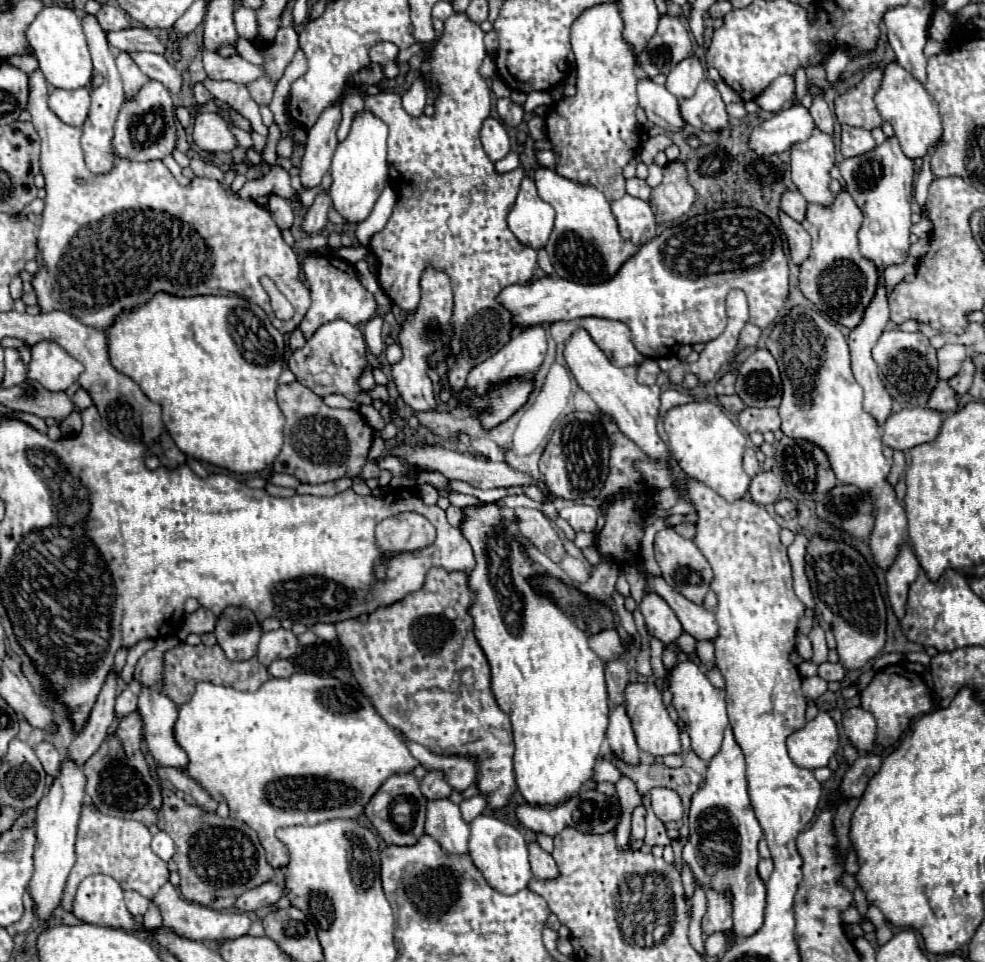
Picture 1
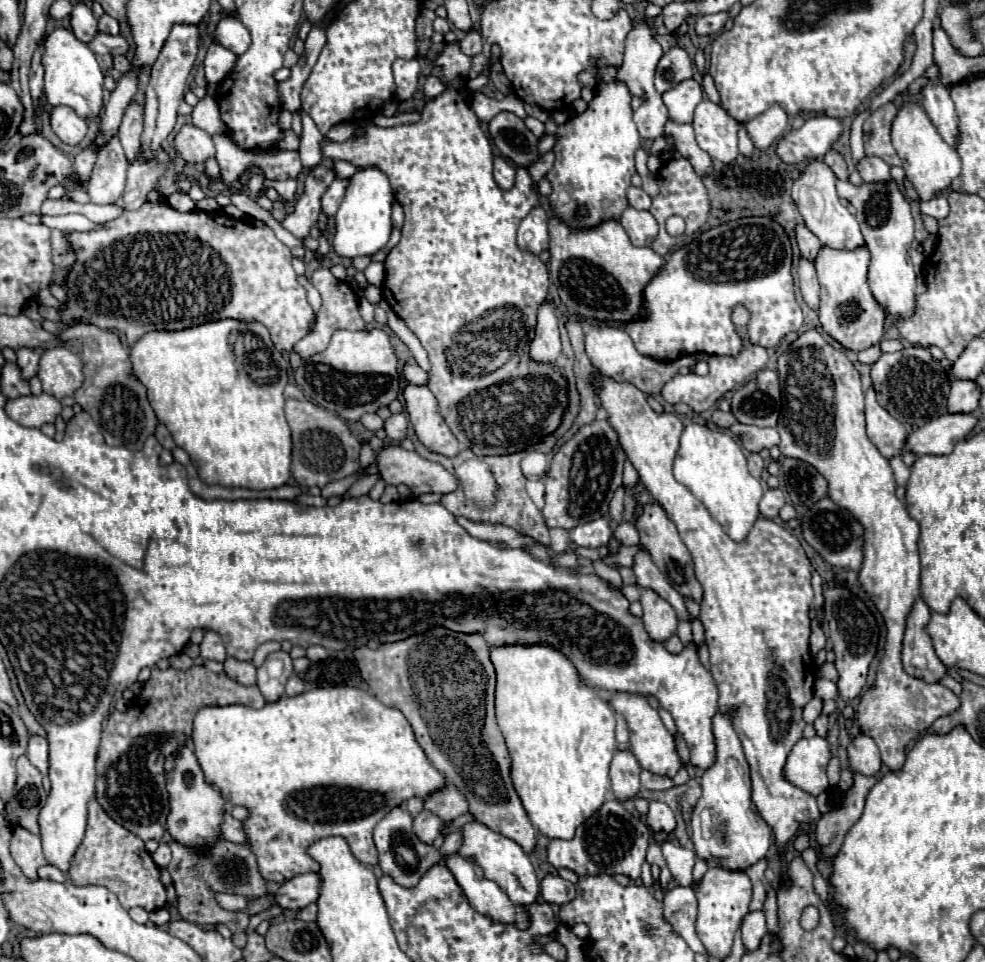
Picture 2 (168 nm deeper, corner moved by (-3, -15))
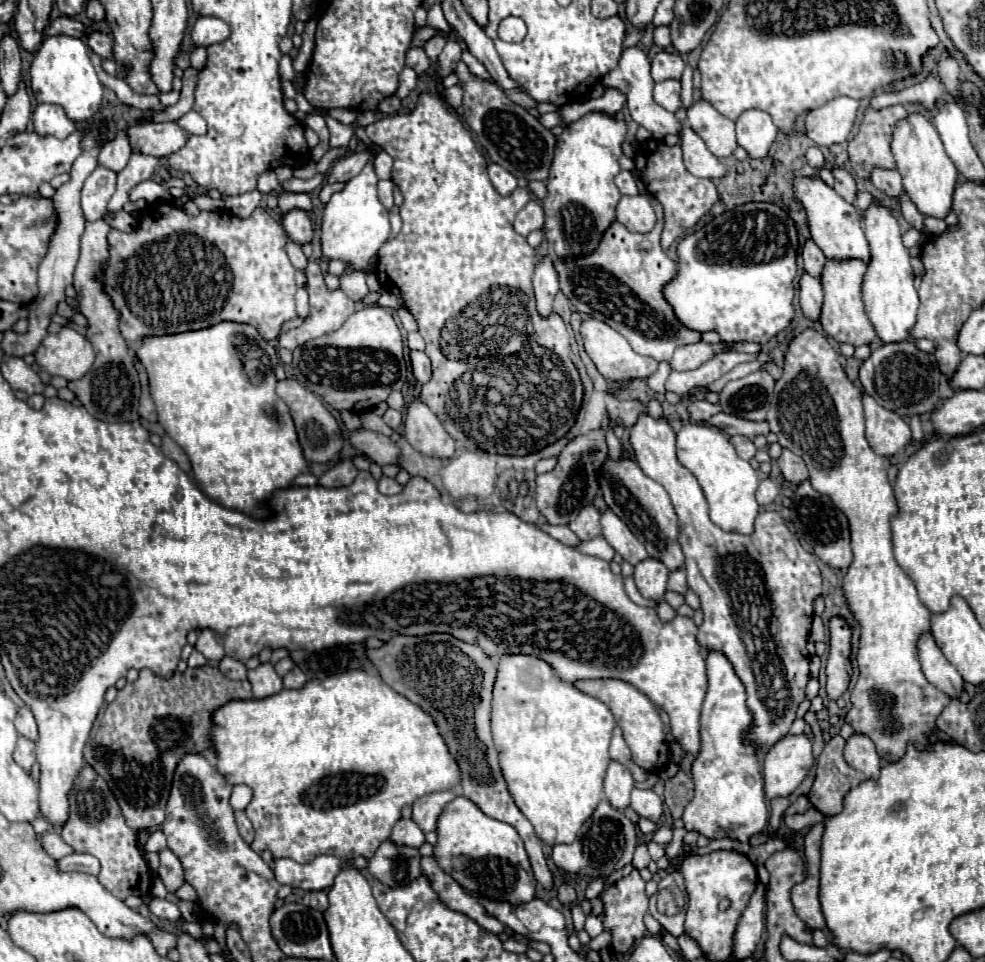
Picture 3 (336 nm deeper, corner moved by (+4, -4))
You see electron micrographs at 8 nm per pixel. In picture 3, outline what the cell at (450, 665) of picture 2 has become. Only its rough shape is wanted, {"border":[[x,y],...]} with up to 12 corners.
{"border":[[448,633],[366,657],[436,721],[460,793],[518,831],[550,889],[542,841],[508,791],[490,733],[496,657]]}

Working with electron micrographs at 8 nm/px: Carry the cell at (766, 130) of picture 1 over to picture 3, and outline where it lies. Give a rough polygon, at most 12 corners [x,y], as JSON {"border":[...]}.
{"border":[[838,97],[808,111],[806,135],[816,145],[846,141],[858,101]]}

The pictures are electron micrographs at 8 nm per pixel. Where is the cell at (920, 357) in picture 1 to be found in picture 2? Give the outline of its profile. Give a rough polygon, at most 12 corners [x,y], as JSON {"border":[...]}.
{"border":[[929,348],[883,354],[879,404],[917,428],[947,414],[949,376]]}

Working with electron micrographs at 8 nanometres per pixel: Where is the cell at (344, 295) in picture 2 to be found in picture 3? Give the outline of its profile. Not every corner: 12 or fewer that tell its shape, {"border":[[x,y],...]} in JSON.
{"border":[[308,261],[310,313],[278,337],[296,349],[336,331],[356,309],[342,291],[330,291],[322,269]]}

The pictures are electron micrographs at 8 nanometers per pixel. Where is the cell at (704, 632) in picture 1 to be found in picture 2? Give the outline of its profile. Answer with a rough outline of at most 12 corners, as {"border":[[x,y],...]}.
{"border":[[647,550],[633,556],[637,586],[655,590],[691,620],[683,596],[665,580]]}

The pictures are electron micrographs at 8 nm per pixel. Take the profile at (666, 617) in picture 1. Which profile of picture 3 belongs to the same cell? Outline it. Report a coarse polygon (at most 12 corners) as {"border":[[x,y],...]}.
{"border":[[650,559],[634,567],[636,587],[642,597],[664,599],[668,571]]}

